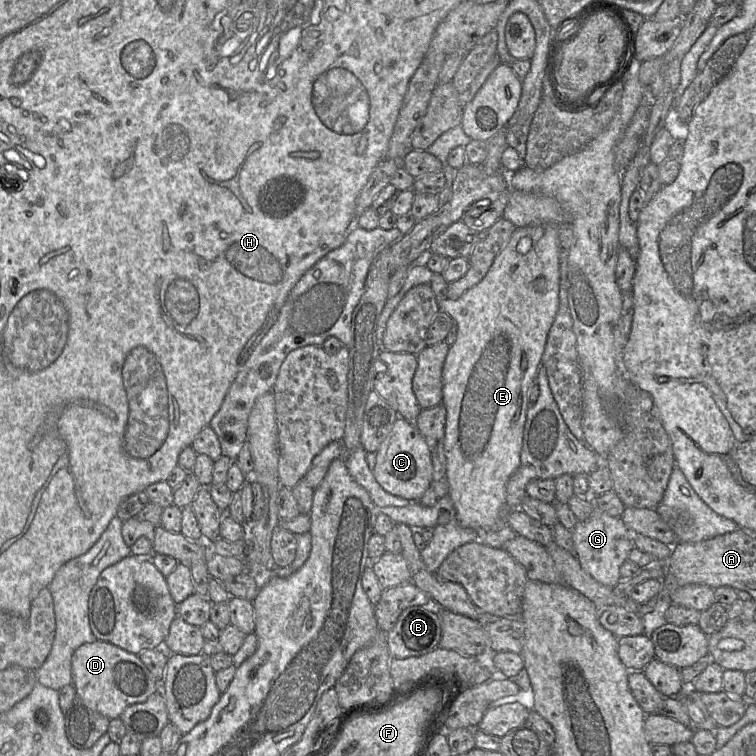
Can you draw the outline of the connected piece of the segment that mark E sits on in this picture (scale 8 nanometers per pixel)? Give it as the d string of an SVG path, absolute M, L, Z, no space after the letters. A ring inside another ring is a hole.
M525 226L517 227L510 240L495 257L484 278L475 286L467 290L456 300L445 298L438 301L439 310L446 312L457 324L457 337L450 346L442 370L442 404L446 409L444 452L446 457L445 477L449 484L448 496L455 509L456 519L460 526L486 532L505 524L511 511L506 503L506 485L512 474L520 464L520 453L523 443L524 426L529 408L528 393L536 381L542 356L545 350L549 330L559 311L560 289L560 242L556 226Z

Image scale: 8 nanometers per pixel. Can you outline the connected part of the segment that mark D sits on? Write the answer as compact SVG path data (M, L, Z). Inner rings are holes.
M105 641L78 647L72 655L71 669L76 697L109 720L119 718L128 706L145 702L160 689L138 655Z

